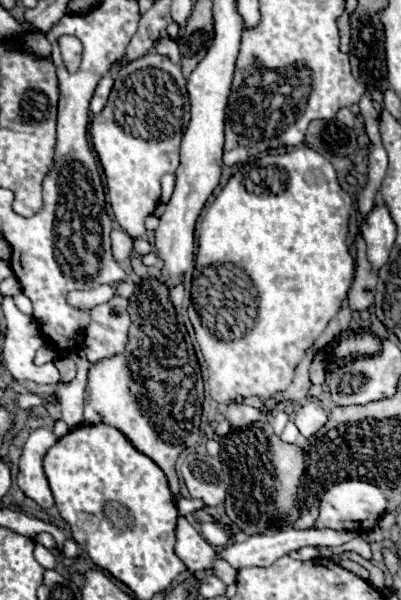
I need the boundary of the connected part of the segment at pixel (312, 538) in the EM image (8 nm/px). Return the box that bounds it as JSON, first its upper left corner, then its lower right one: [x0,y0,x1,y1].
[218,528,356,570]

